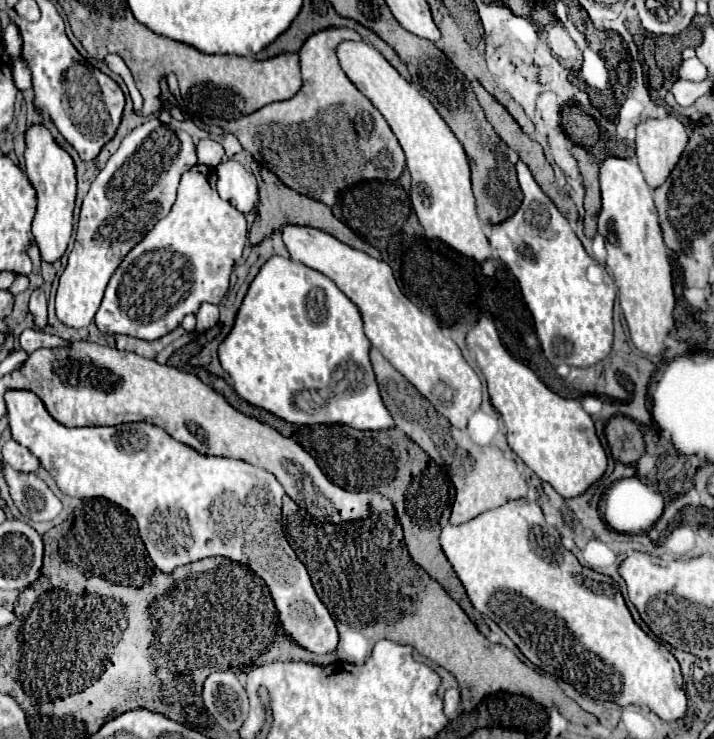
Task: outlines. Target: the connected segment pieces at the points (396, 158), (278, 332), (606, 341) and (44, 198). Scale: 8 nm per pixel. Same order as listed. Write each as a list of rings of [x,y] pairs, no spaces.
[[[324,29],[320,33],[314,33],[308,37],[308,41],[300,49],[300,67],[302,67],[302,89],[288,101],[266,105],[264,109],[258,109],[256,113],[244,115],[238,121],[228,123],[228,133],[236,135],[244,151],[270,169],[284,185],[288,185],[292,191],[312,197],[328,207],[332,207],[340,193],[360,181],[372,181],[372,179],[386,179],[396,181],[402,171],[406,169],[406,157],[404,151],[394,137],[392,129],[388,127],[382,113],[356,89],[356,85],[346,77],[342,71],[336,47],[340,41],[362,41],[362,37],[352,29]]]
[[[272,257],[254,277],[230,335],[218,349],[222,369],[230,373],[234,391],[292,425],[348,425],[360,431],[394,427],[370,363],[372,343],[364,335],[358,307],[322,273],[284,257]]]
[[[518,161],[516,171],[518,171],[520,189],[524,193],[524,201],[520,205],[520,211],[516,211],[514,217],[506,219],[500,225],[488,227],[488,241],[498,251],[500,259],[510,267],[510,271],[520,283],[524,301],[534,317],[534,325],[536,325],[536,333],[538,333],[544,357],[552,365],[566,363],[570,367],[592,367],[600,363],[602,359],[606,359],[608,353],[612,351],[612,339],[614,339],[612,309],[614,309],[614,299],[616,299],[616,285],[612,277],[606,273],[606,269],[598,265],[584,251],[570,223],[538,187],[526,163]]]
[[[34,125],[26,131],[26,175],[36,189],[36,215],[32,221],[32,235],[40,249],[42,261],[60,261],[73,230],[74,199],[76,199],[76,169],[72,157],[58,147],[50,131],[42,125]]]

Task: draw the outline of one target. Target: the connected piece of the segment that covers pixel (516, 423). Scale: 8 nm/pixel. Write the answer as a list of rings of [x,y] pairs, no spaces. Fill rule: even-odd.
[[[480,317],[466,337],[468,349],[476,355],[476,363],[488,383],[494,409],[502,415],[508,431],[508,445],[516,455],[546,483],[550,483],[564,499],[580,497],[608,469],[606,451],[596,435],[592,417],[578,399],[564,399],[550,391],[538,375],[524,363],[510,357],[504,349],[491,319]]]

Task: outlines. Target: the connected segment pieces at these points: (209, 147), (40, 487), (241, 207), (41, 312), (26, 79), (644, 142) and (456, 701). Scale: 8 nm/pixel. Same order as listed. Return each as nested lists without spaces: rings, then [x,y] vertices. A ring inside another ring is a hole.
[[[202,139],[198,143],[198,147],[196,147],[196,153],[198,153],[198,161],[200,163],[204,163],[208,167],[216,167],[222,161],[222,157],[224,157],[226,151],[224,151],[224,147],[218,141],[214,141],[214,139]]]
[[[8,465],[2,467],[6,483],[10,485],[10,495],[24,517],[32,521],[50,521],[60,515],[62,511],[60,499],[38,475],[20,473]]]
[[[224,161],[216,167],[218,173],[218,193],[240,213],[248,215],[258,203],[256,179],[236,161]]]
[[[34,291],[30,297],[30,311],[34,313],[34,321],[36,325],[42,329],[46,327],[46,295],[44,291]]]
[[[16,59],[12,61],[12,77],[14,77],[14,85],[24,91],[24,89],[30,89],[30,69],[26,65],[26,61],[22,59]]]
[[[668,115],[662,121],[648,119],[646,123],[640,123],[638,125],[638,135],[636,135],[636,161],[638,161],[640,171],[646,177],[646,183],[652,189],[660,187],[668,179],[668,173],[676,167],[676,161],[680,161],[686,143],[688,143],[686,127],[676,117],[670,117]]]
[[[448,689],[444,695],[444,711],[450,719],[456,719],[462,715],[460,709],[460,691],[458,689]]]

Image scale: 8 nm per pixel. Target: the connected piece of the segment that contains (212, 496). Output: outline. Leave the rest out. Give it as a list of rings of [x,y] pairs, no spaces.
[[[8,391],[4,399],[8,407],[8,423],[12,429],[12,437],[20,445],[28,447],[40,459],[42,467],[48,469],[50,475],[54,475],[60,491],[80,499],[104,497],[126,509],[136,519],[146,551],[162,573],[172,573],[180,565],[214,555],[222,555],[232,561],[244,563],[266,581],[274,605],[280,613],[282,627],[292,637],[294,643],[302,645],[304,649],[316,655],[326,655],[336,649],[338,631],[334,619],[328,613],[326,605],[318,599],[306,567],[296,557],[294,549],[284,537],[284,529],[282,529],[284,487],[270,471],[258,469],[238,459],[200,455],[192,447],[172,439],[164,429],[154,427],[150,423],[124,423],[118,427],[82,427],[82,429],[64,427],[52,419],[44,403],[32,391]]]

